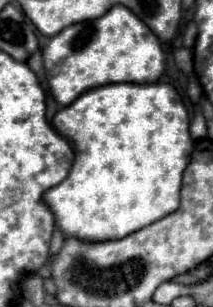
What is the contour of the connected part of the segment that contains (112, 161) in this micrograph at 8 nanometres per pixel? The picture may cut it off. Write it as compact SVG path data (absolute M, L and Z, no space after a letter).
M155 82L93 88L81 94L73 104L61 108L53 116L53 128L75 148L69 176L43 196L43 202L55 216L55 226L65 238L83 238L83 242L125 238L179 208L181 178L191 160L193 140L189 134L189 114L173 86Z

